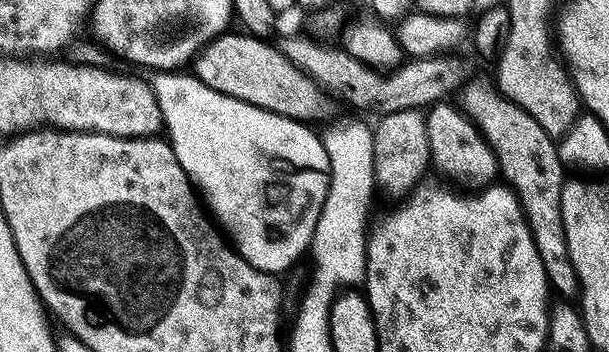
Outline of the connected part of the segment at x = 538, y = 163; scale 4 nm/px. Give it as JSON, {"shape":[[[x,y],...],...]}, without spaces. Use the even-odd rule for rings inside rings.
{"shape":[[[472,76],[464,81],[457,93],[457,104],[464,115],[483,132],[483,138],[495,152],[502,180],[514,189],[515,196],[529,223],[529,231],[535,240],[541,263],[545,263],[547,280],[560,298],[575,299],[579,295],[579,280],[573,271],[573,259],[569,257],[569,243],[565,241],[565,223],[561,215],[561,191],[565,180],[565,166],[559,157],[556,138],[551,137],[519,105],[503,96],[490,80]]]}

